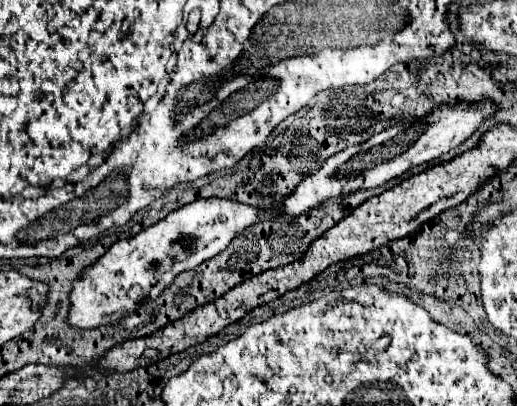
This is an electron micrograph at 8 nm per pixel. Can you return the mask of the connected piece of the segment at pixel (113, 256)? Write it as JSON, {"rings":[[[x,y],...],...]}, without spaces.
{"rings":[[[222,198],[196,200],[180,210],[170,212],[158,224],[152,224],[132,238],[116,242],[94,266],[84,270],[82,278],[74,282],[70,292],[72,306],[68,324],[80,330],[90,330],[118,322],[136,308],[136,304],[128,298],[128,290],[132,286],[148,286],[148,298],[160,296],[180,272],[196,268],[204,260],[228,248],[230,240],[238,232],[254,226],[254,222],[258,222],[256,208],[234,204],[232,200]]]}

